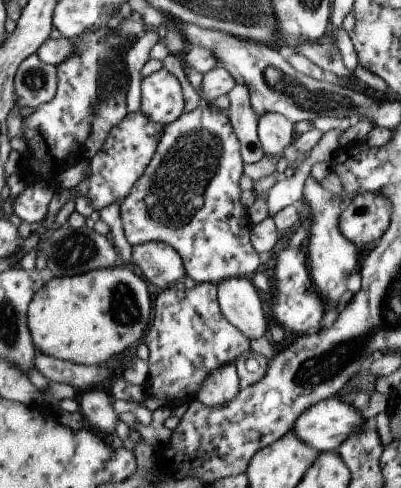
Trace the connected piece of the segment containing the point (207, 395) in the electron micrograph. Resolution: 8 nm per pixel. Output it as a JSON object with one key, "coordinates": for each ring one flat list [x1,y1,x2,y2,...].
{"coordinates":[[228,363,208,373,200,389,196,391,195,399,208,408,220,407,228,403,238,391,238,375,233,363]]}

